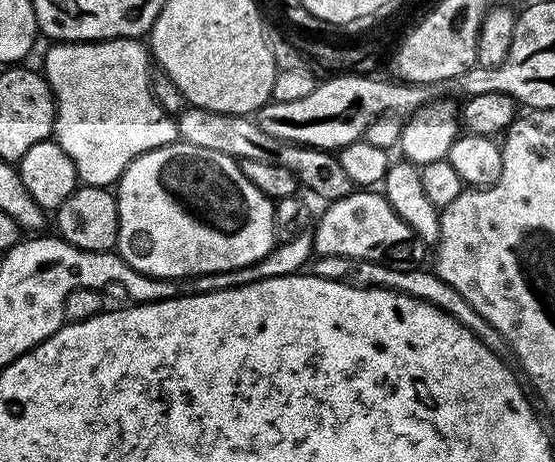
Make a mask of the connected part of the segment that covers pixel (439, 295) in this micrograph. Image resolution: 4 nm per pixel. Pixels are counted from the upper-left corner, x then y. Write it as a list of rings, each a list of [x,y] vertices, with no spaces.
[[[325,255],[318,256],[310,264],[309,269],[319,279],[347,282],[359,287],[382,287],[388,291],[398,291],[400,295],[410,295],[427,301],[438,307],[443,313],[453,317],[455,321],[459,321],[468,331],[475,333],[475,337],[479,337],[479,341],[483,341],[483,345],[487,345],[495,352],[500,352],[503,347],[501,334],[490,323],[483,321],[483,317],[479,317],[479,313],[475,313],[475,309],[471,309],[471,305],[467,305],[467,301],[463,301],[463,296],[455,293],[455,289],[451,289],[451,285],[447,285],[447,281],[440,279],[436,271],[432,269],[424,271],[423,268],[417,266],[388,267],[386,263],[376,263],[366,259],[347,258],[345,255]]]

